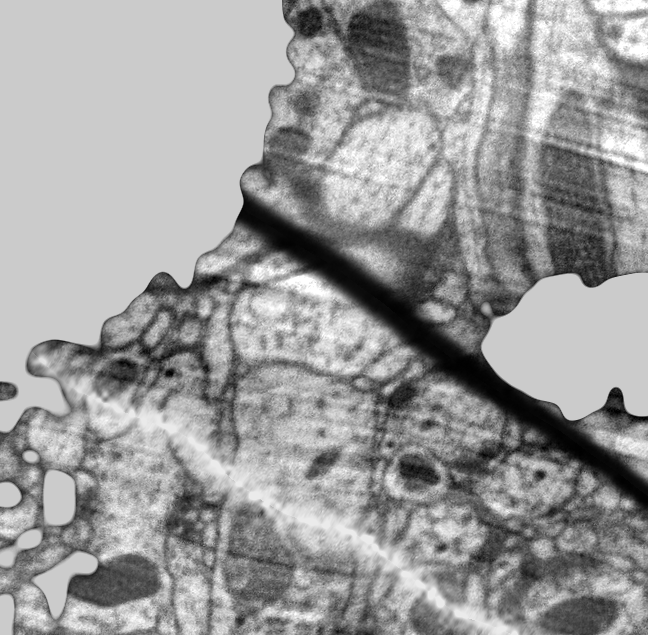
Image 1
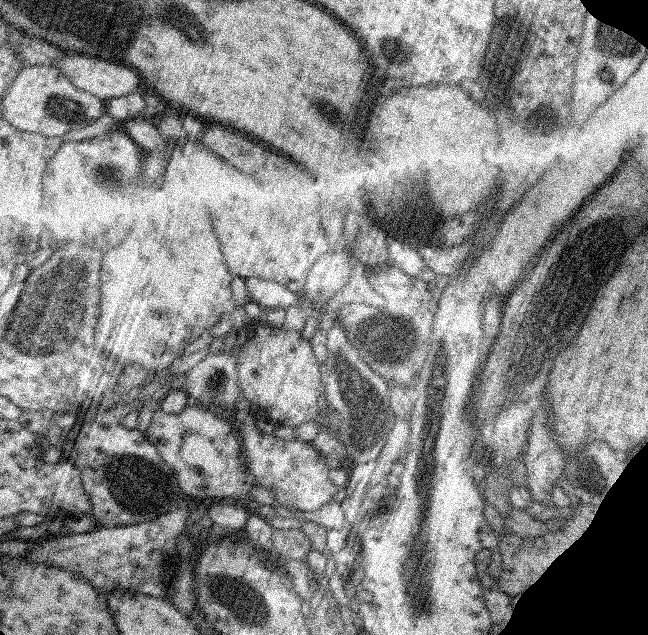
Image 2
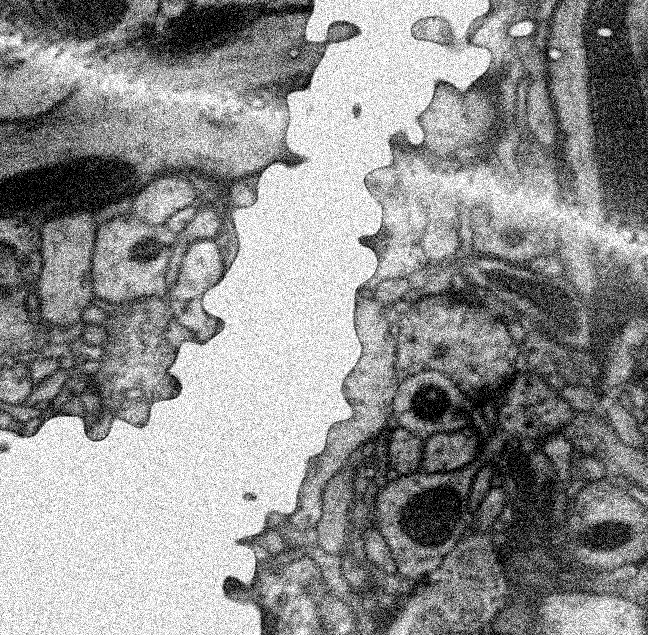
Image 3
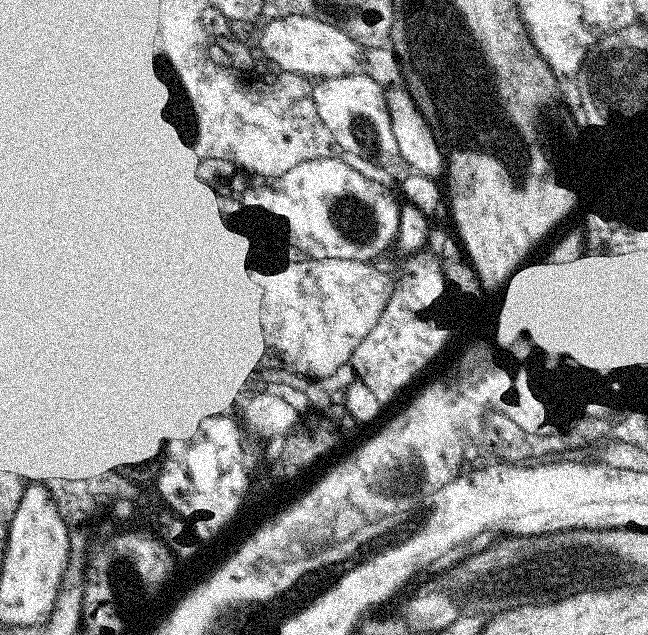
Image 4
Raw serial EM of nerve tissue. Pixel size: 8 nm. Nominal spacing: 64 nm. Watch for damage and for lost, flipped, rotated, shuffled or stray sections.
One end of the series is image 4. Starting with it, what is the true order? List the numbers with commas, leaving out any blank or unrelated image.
4, 2, 1, 3

